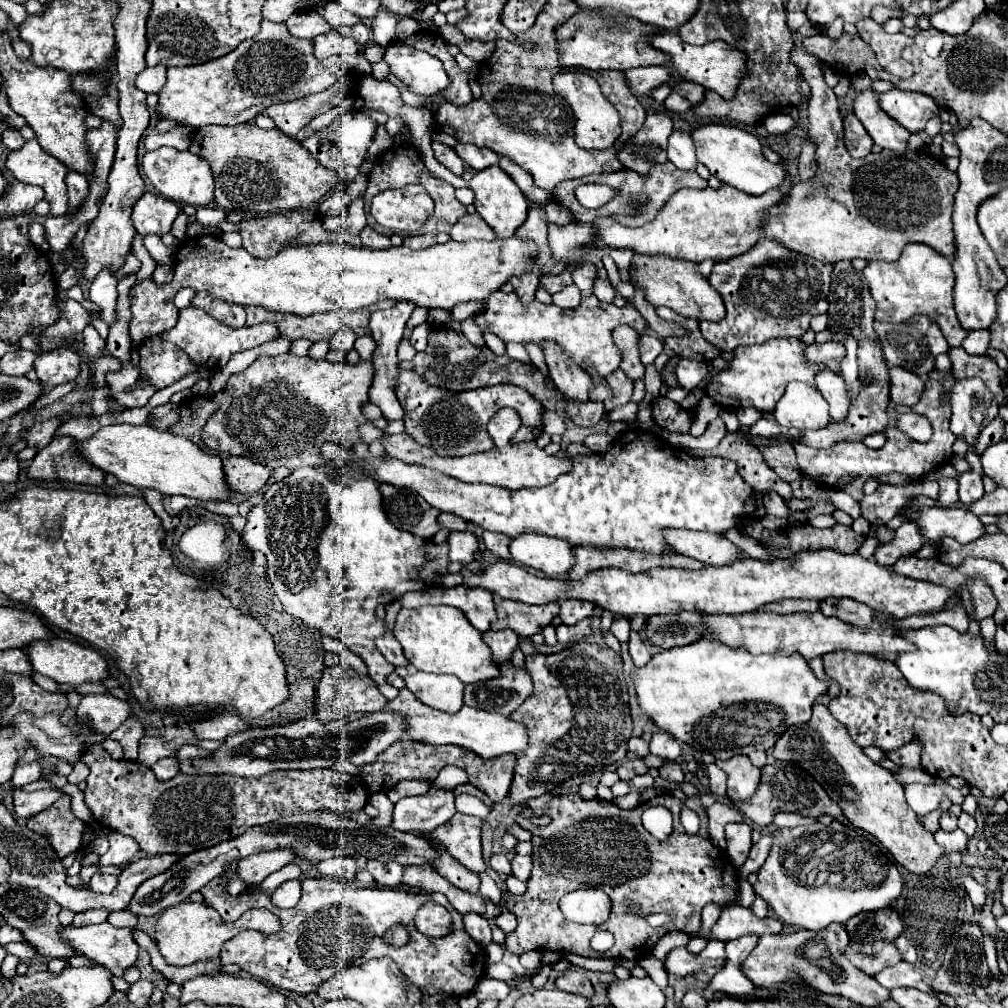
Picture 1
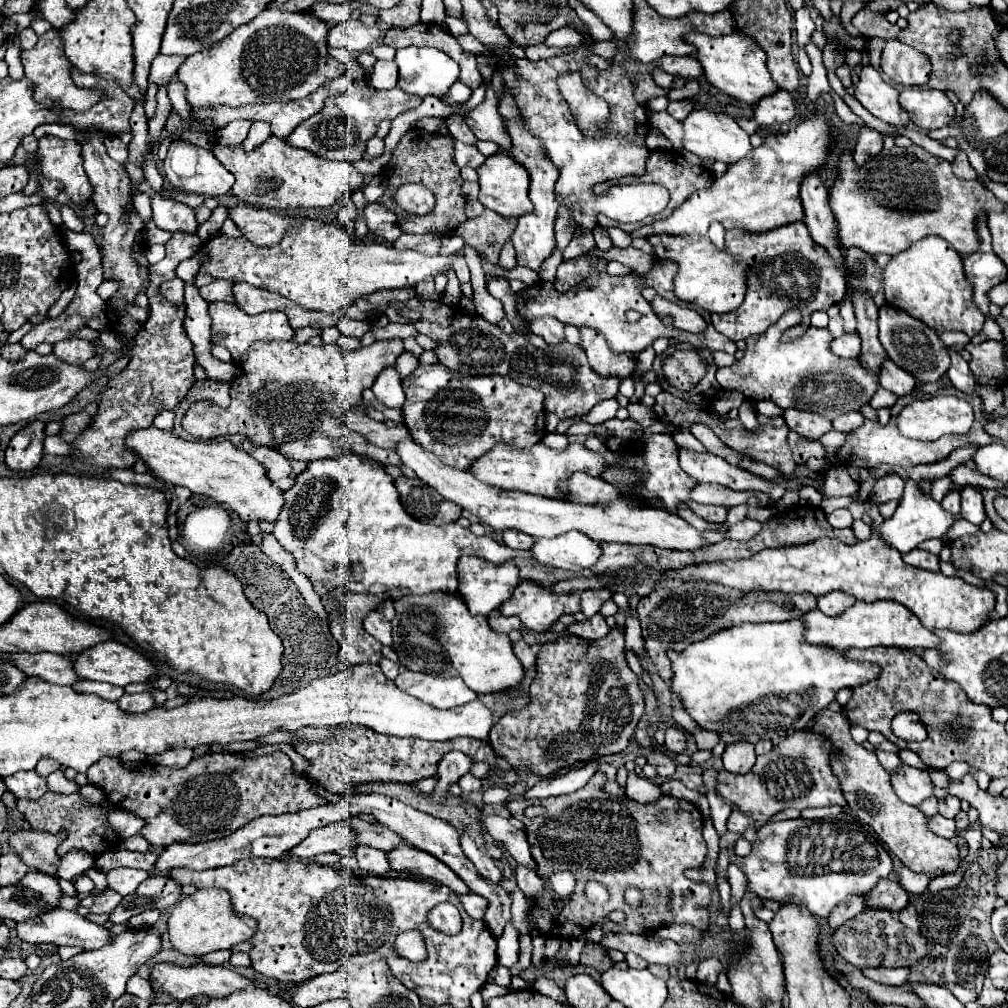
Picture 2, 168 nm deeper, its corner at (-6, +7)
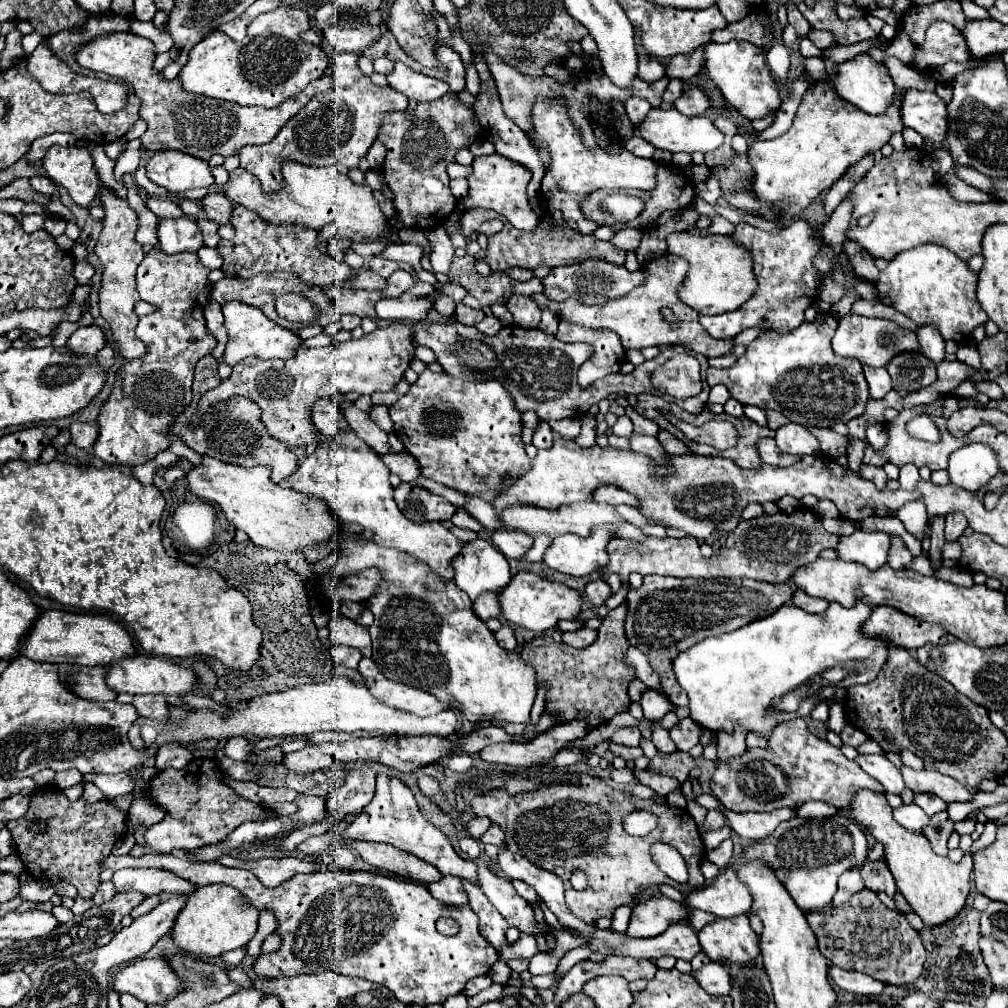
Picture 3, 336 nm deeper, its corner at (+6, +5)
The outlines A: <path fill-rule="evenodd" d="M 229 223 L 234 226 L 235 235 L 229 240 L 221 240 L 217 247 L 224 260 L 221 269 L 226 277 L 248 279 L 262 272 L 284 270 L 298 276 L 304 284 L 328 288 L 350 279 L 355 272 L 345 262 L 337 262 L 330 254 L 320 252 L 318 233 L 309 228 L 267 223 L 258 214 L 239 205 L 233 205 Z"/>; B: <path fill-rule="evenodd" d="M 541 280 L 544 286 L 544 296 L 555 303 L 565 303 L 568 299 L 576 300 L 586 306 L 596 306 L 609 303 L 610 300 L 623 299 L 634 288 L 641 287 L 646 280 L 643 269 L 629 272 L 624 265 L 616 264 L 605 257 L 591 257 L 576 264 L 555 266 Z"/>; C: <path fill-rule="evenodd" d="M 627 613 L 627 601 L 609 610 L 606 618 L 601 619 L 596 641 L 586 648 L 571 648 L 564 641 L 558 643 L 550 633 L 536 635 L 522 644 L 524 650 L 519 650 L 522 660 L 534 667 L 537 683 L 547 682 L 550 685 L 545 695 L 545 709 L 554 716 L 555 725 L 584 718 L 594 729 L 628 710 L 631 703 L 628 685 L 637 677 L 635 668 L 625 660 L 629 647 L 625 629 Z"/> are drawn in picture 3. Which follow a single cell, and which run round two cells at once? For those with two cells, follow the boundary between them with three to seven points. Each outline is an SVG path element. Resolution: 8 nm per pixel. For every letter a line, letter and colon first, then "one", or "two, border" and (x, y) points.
A: one
B: one
C: one

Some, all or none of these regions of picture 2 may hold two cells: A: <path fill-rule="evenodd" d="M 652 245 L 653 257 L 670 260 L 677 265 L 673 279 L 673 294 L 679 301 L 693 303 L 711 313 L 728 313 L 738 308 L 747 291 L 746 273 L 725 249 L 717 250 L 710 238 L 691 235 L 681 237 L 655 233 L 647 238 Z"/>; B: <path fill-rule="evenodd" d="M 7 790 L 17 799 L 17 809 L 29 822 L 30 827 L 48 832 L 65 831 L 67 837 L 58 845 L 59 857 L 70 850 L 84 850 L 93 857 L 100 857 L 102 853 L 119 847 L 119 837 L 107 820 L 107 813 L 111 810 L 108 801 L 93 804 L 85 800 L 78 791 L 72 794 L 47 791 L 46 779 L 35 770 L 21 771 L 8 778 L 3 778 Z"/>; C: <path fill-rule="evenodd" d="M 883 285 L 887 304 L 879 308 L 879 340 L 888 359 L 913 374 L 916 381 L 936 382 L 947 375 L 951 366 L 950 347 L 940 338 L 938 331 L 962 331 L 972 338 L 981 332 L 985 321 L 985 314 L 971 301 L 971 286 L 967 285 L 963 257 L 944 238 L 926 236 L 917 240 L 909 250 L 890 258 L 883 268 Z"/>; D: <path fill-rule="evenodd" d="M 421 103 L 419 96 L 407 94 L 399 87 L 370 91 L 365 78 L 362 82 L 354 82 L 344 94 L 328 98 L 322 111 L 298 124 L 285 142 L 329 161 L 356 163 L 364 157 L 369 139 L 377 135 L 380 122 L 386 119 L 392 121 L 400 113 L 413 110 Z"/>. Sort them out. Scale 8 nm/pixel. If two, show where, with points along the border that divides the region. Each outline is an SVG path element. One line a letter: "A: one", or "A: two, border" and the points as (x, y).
A: one
B: two, border (46, 790), (36, 800), (17, 799)
C: two, border (886, 304), (902, 309), (937, 331)
D: one

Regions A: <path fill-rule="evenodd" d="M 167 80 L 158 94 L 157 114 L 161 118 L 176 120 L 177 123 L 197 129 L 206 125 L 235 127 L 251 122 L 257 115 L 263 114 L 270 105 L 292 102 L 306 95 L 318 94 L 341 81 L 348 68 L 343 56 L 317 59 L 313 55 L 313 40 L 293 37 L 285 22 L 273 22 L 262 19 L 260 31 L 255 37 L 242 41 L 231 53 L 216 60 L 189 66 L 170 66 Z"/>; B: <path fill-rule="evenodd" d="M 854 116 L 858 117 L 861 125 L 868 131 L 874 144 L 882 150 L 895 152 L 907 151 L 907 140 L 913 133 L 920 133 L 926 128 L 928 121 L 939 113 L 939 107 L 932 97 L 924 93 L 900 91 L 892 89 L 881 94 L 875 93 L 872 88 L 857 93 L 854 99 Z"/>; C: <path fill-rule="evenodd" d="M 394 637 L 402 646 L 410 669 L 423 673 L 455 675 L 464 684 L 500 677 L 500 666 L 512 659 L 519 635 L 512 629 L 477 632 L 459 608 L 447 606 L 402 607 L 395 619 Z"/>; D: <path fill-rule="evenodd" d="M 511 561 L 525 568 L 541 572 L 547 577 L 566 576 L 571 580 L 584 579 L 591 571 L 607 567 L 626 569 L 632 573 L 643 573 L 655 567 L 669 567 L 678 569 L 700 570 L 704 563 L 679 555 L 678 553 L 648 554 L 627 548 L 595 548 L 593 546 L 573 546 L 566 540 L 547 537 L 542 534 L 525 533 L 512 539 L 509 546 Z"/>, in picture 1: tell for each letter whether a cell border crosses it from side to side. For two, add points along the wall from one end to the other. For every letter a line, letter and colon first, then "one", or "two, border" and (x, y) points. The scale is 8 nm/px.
A: one
B: two, border (877, 94), (880, 107), (899, 122), (910, 134)
C: two, border (483, 632), (481, 635), (482, 639), (491, 650), (492, 656), (498, 664)
D: two, border (576, 547), (574, 549), (574, 563), (566, 575)

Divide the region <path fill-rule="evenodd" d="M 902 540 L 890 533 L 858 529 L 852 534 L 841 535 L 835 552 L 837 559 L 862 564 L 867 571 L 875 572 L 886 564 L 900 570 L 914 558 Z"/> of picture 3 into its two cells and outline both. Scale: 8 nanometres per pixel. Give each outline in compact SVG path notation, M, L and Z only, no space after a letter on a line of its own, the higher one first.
M858 529L849 535L841 535L835 546L837 559L862 564L867 571L875 572L886 565L890 550L890 533L865 532Z
M890 535L890 550L886 564L895 570L904 569L914 558L902 540L900 536Z

